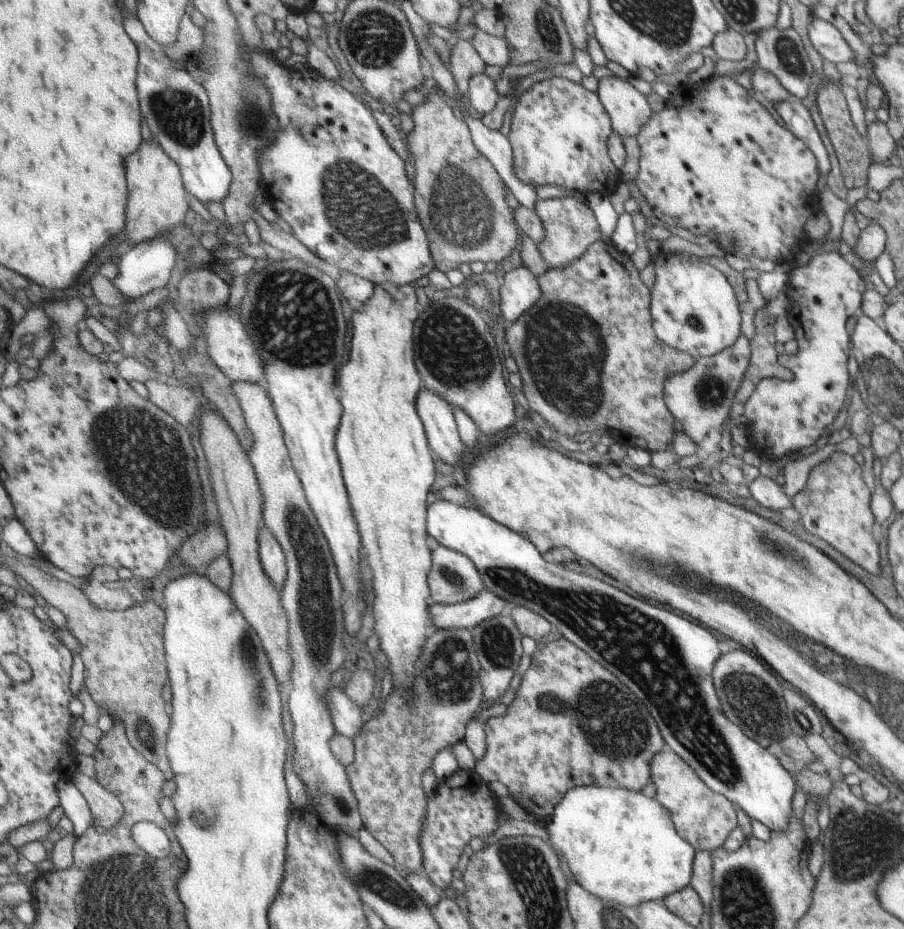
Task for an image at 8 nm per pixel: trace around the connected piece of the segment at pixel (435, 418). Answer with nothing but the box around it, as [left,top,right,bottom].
[416,390,465,464]

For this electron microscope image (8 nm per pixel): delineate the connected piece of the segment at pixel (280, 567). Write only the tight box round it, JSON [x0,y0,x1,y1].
[260,526,288,590]

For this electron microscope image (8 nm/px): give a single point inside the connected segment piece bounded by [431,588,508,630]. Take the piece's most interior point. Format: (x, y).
(485, 605)

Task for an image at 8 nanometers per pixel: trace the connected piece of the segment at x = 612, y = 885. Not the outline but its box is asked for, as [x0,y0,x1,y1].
[544,786,693,909]

